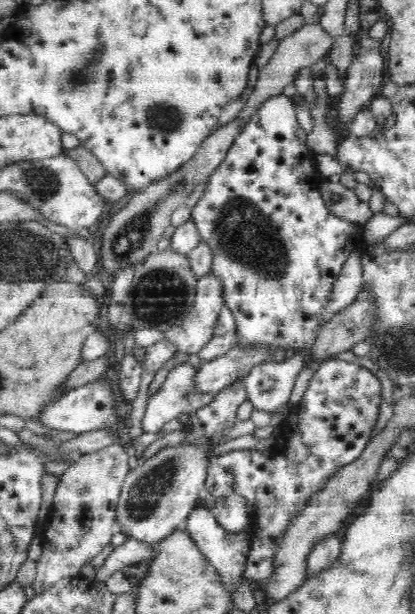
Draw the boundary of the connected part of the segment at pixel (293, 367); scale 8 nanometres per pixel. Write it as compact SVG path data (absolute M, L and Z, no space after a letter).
M300 351L281 362L270 361L254 367L242 381L253 409L274 412L284 408L307 362L308 352Z

